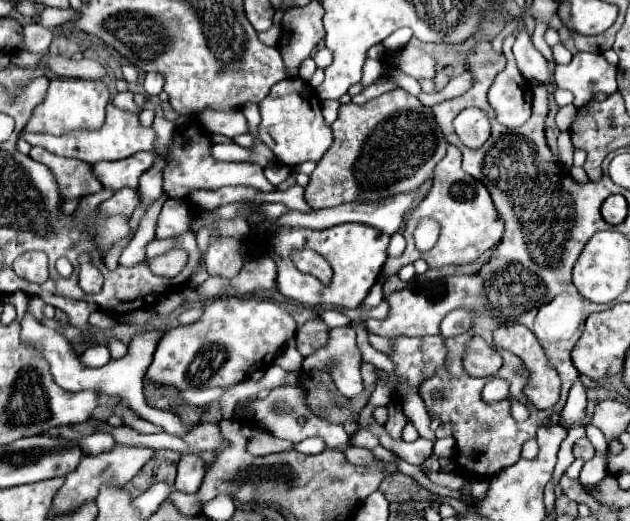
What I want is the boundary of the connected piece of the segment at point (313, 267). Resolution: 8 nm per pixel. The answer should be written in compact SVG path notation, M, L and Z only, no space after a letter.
M303 248L303 250L293 250L293 252L291 252L291 260L293 260L293 264L295 264L299 270L303 270L303 272L307 272L307 274L313 274L313 276L319 278L323 284L329 284L329 282L331 282L333 270L331 270L329 262L325 262L323 256L319 256L317 252L307 250L307 248Z

